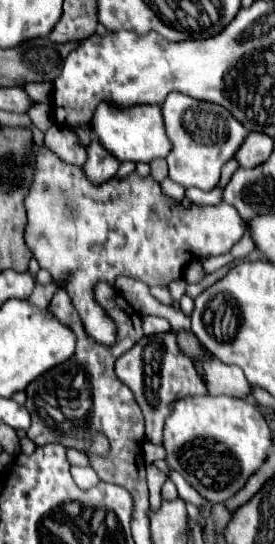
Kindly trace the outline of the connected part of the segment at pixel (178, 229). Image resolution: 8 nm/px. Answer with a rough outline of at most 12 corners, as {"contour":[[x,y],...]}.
{"contour":[[31,142],[25,244],[85,332],[117,276],[179,280],[245,234],[231,204],[185,208],[153,176],[93,184]]}

